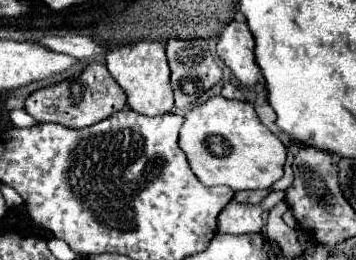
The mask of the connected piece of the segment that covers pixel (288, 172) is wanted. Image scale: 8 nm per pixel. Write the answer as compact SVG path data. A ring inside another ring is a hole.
M288 142L285 144L285 146L287 150L287 160L284 165L284 175L278 182L270 187L274 191L286 190L294 180L294 173L291 166L294 160L294 151L292 149L292 146Z

